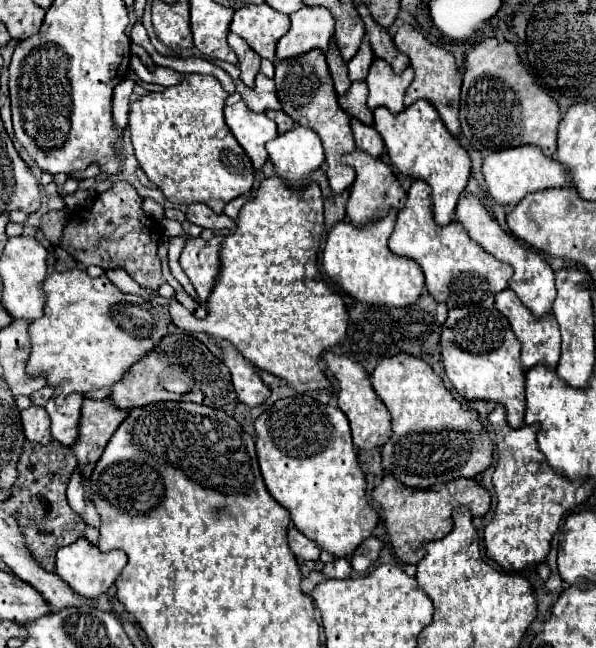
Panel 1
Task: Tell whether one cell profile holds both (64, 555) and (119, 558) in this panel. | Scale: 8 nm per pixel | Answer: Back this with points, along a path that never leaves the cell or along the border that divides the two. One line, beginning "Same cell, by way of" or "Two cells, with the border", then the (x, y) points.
Same cell, by way of (92, 561)

